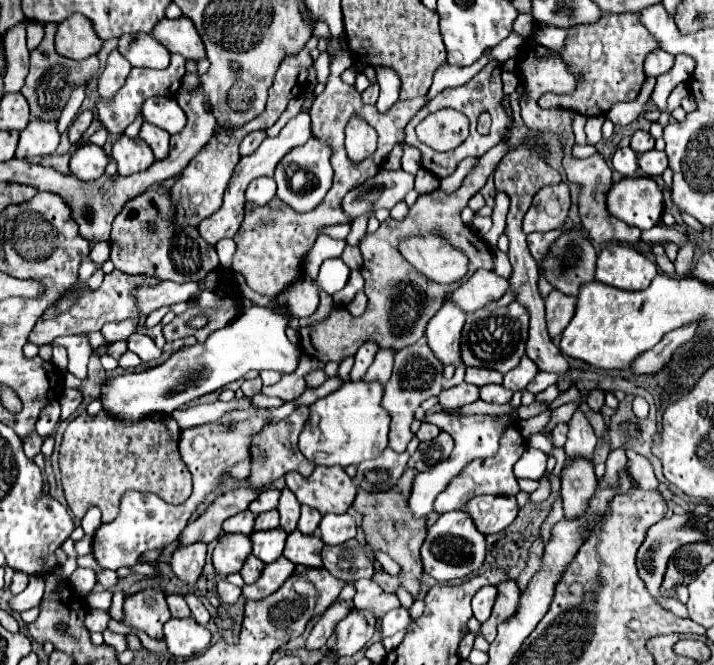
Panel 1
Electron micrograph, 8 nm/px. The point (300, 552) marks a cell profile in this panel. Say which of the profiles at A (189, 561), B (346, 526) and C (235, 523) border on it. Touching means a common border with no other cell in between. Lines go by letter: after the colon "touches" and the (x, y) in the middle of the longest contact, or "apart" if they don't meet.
A: apart
B: touches (321, 538)
C: apart

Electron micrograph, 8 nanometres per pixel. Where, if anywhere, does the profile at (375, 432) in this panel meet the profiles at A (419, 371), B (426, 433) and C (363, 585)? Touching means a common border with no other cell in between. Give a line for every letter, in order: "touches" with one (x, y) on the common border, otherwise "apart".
A: touches (387, 412)
B: apart
C: apart

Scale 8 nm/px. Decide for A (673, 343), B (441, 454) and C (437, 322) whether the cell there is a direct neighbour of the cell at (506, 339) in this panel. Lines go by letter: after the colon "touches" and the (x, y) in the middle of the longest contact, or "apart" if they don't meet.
A: apart
B: apart
C: touches (461, 338)

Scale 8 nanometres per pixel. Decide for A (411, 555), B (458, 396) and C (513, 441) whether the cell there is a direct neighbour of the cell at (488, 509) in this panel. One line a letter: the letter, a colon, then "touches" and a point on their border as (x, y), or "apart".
A: apart
B: apart
C: touches (490, 495)

